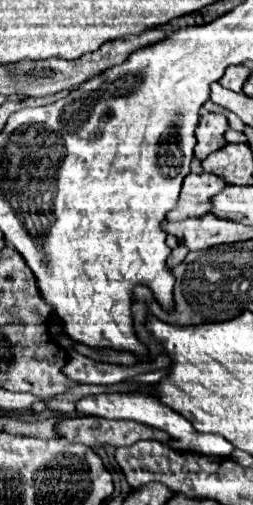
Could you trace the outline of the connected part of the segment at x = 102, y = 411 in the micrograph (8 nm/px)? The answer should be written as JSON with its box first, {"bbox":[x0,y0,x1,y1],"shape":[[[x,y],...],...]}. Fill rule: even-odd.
{"bbox":[76,392,234,456],"shape":[[[132,392],[132,394],[100,394],[100,396],[86,396],[76,404],[80,414],[90,414],[90,416],[100,416],[100,418],[110,418],[110,420],[134,420],[158,430],[164,430],[170,434],[170,446],[176,450],[194,450],[200,454],[214,454],[214,456],[230,456],[234,446],[224,440],[218,434],[202,434],[196,432],[194,426],[180,416],[178,412],[174,412],[172,408],[168,408],[166,404],[160,404],[160,400],[156,398],[154,392]]]}

